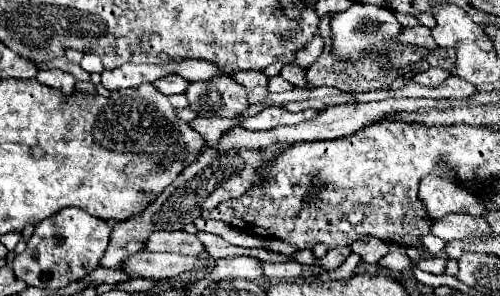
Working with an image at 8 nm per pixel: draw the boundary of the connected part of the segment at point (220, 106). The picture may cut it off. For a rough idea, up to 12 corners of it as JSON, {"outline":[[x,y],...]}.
{"outline":[[231,77],[195,81],[197,117],[237,117],[247,91]]}

